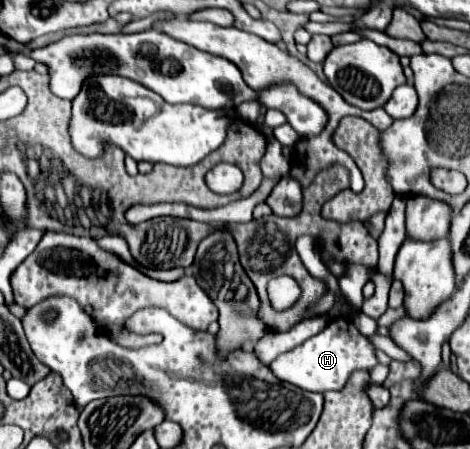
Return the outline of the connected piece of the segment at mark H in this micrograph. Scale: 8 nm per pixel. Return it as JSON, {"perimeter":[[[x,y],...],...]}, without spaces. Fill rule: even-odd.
{"perimeter":[[[338,316],[338,318],[332,318],[320,334],[308,338],[302,346],[280,354],[270,364],[270,370],[284,382],[290,382],[308,392],[324,394],[328,390],[342,390],[346,382],[350,380],[352,372],[356,370],[370,372],[376,364],[378,364],[378,356],[376,356],[376,346],[372,344],[372,340],[360,334],[360,330],[356,328],[352,320]]]}

